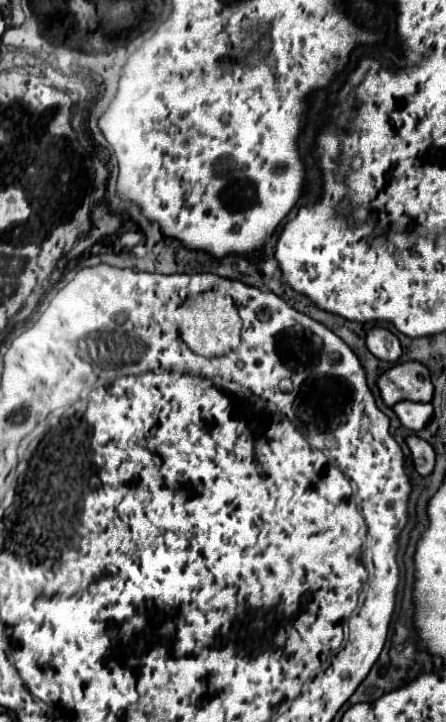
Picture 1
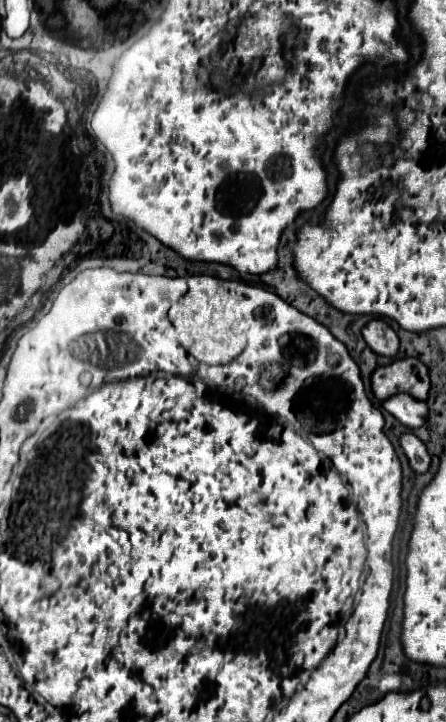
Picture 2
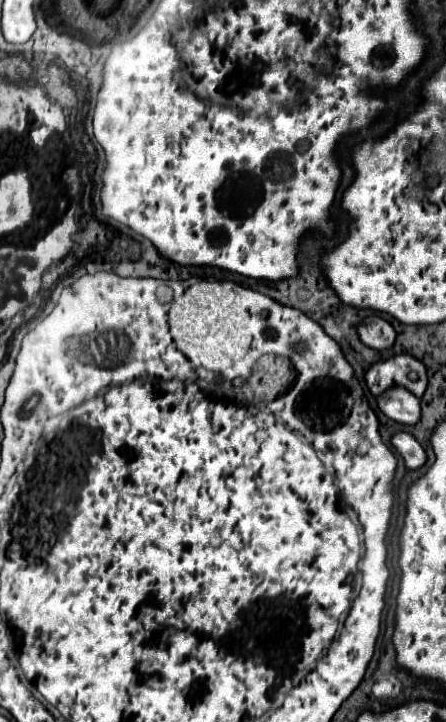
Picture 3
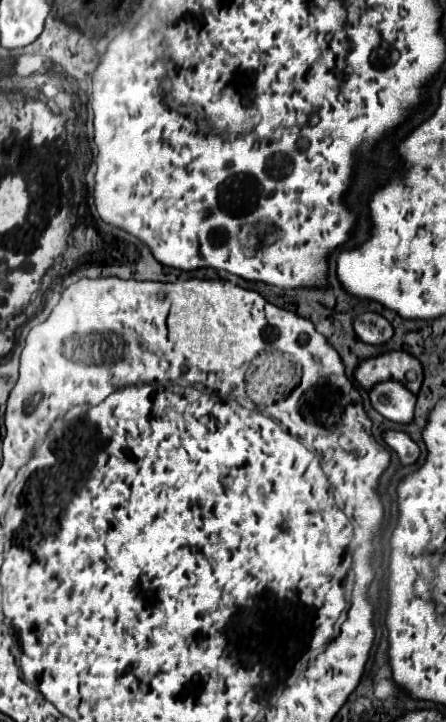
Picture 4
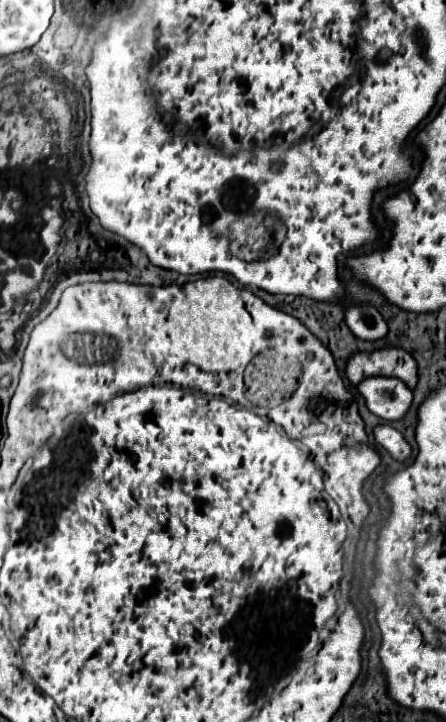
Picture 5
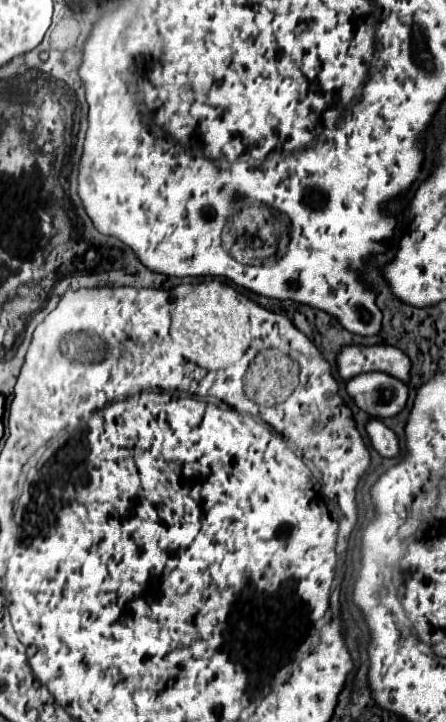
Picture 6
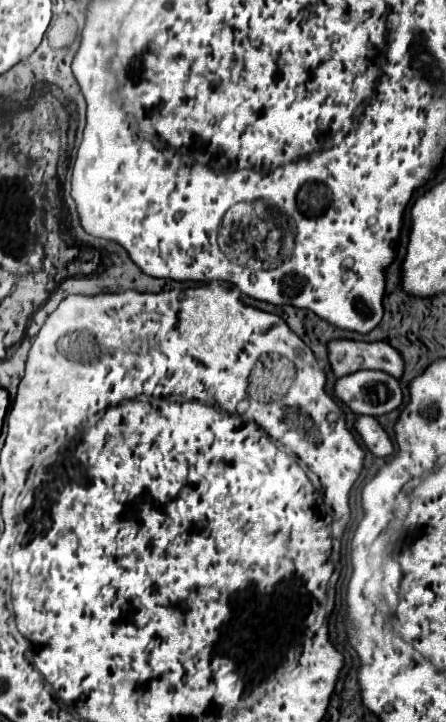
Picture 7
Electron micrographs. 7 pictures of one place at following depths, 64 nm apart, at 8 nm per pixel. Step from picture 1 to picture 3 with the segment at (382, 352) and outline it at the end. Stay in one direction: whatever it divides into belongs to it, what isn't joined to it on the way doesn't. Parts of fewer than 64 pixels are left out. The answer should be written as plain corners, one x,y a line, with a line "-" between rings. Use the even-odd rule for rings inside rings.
378,316
366,318
366,322
358,328
358,334
360,334
360,340
366,346
370,346
374,350
380,350
380,352
392,348
394,340
396,340
394,328
386,320
382,320

